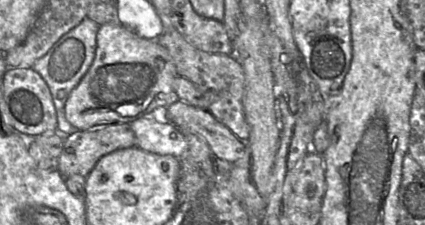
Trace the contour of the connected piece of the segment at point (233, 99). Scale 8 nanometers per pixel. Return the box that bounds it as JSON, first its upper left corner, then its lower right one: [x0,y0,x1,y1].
[153,27,250,141]

